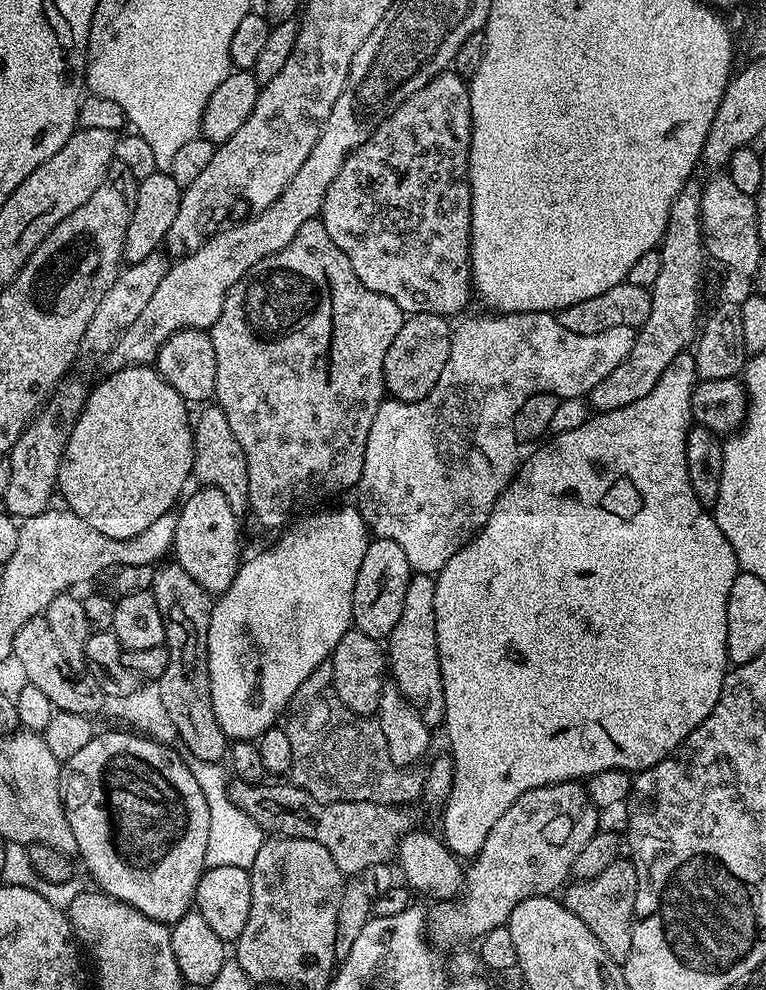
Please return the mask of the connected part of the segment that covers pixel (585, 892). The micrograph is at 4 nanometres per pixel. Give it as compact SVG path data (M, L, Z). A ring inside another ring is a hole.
M621 858L610 866L606 866L606 870L602 870L602 874L598 874L598 878L569 883L562 896L564 905L575 916L582 918L582 922L586 922L586 926L590 926L590 934L594 934L594 938L598 938L602 950L606 950L606 954L610 954L610 958L614 958L617 962L627 960L630 954L632 915L634 914L637 882L638 874L631 859Z

